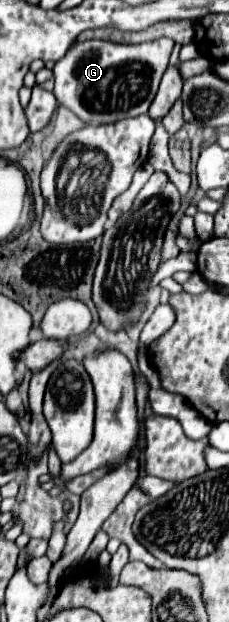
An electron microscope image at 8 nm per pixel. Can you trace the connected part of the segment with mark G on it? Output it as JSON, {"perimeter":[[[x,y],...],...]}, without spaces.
{"perimeter":[[[156,39],[140,45],[116,45],[108,41],[84,41],[72,47],[54,67],[54,97],[86,125],[102,125],[148,111],[160,79],[168,67],[172,39]]]}

